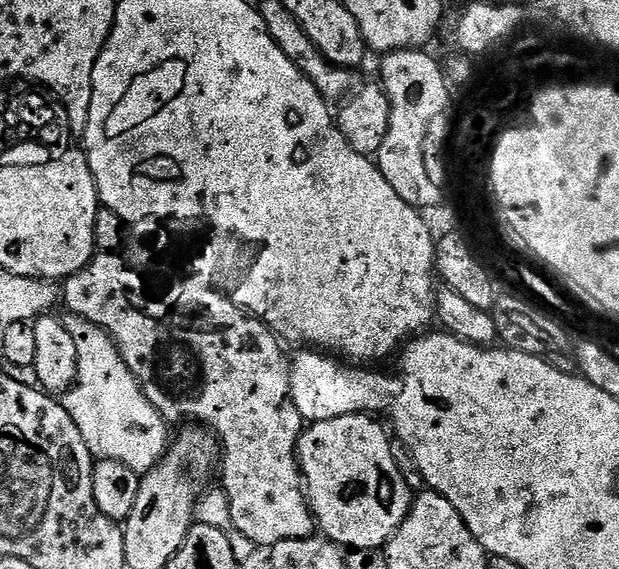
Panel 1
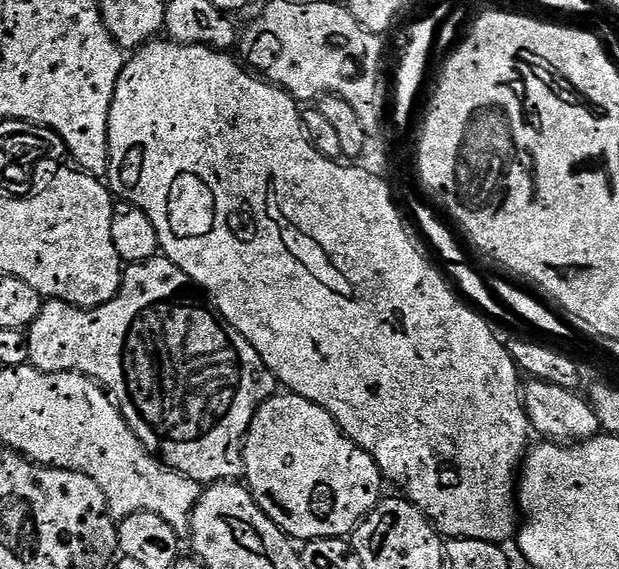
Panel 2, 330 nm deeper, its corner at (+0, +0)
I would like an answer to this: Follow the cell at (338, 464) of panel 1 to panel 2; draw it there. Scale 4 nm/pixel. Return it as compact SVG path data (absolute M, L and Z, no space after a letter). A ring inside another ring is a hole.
M295 394L271 396L257 410L244 438L243 479L257 506L296 542L351 537L380 503L386 487L372 455L354 443L326 409Z

